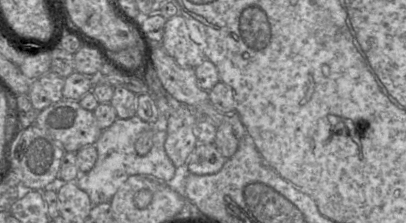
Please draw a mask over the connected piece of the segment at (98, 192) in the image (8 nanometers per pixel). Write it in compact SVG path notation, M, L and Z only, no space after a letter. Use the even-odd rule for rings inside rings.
M135 115L129 119L117 118L110 127L103 130L95 143L98 151L95 165L87 173L80 173L75 181L77 186L88 194L93 206L110 202L120 186L132 175L152 175L159 181L165 182L173 179L177 168L164 148L167 138L166 130L155 132L152 148L146 155L141 156L135 150L135 142L139 135L152 128L153 124Z

